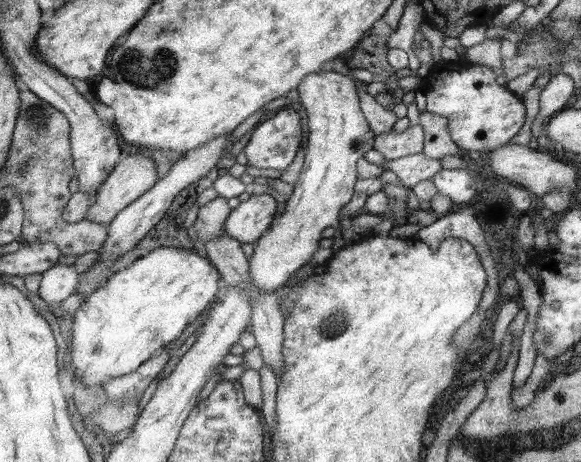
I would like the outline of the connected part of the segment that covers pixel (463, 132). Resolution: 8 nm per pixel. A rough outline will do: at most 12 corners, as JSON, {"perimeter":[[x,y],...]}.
{"perimeter":[[440,59],[418,90],[454,143],[485,154],[526,123],[488,66]]}

